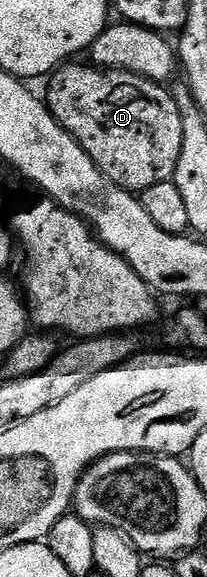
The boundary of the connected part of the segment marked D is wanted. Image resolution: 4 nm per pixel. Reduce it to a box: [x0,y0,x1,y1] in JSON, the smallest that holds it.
[46,64,182,192]

